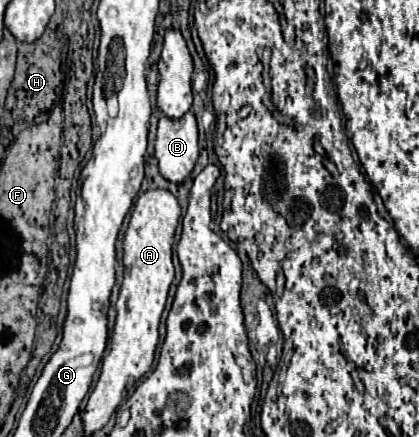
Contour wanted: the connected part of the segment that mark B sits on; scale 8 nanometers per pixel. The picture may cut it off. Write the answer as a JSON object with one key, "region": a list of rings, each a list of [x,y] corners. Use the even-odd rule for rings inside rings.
{"region":[[[190,111],[178,121],[160,117],[156,159],[160,175],[170,183],[182,183],[192,173],[198,159],[198,129]]]}

